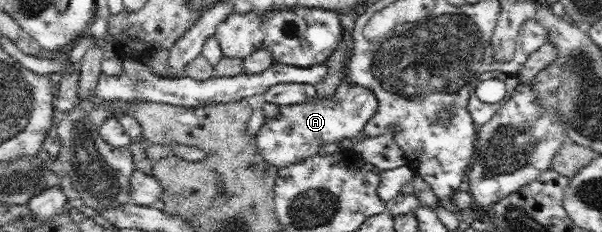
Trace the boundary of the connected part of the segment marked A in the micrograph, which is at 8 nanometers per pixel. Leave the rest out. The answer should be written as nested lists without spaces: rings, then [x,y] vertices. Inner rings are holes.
[[[342,82],[331,97],[313,98],[278,108],[279,113],[275,117],[266,117],[265,125],[255,136],[259,153],[279,170],[317,155],[327,143],[338,144],[343,139],[354,141],[359,138],[369,119],[377,116],[379,101],[373,90],[353,82]]]

